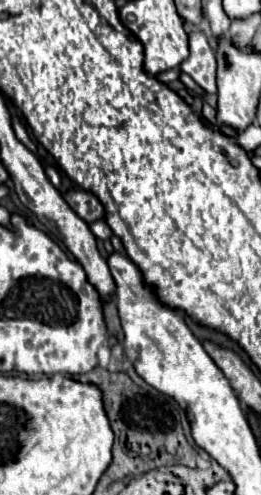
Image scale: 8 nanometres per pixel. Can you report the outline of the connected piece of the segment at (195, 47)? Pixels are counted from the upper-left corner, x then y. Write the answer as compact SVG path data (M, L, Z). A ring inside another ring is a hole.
M203 30L189 32L189 48L191 48L191 54L187 60L181 62L179 68L183 72L187 72L205 92L215 94L215 90L217 90L217 86L215 86L217 62L215 62L213 48L209 46Z

